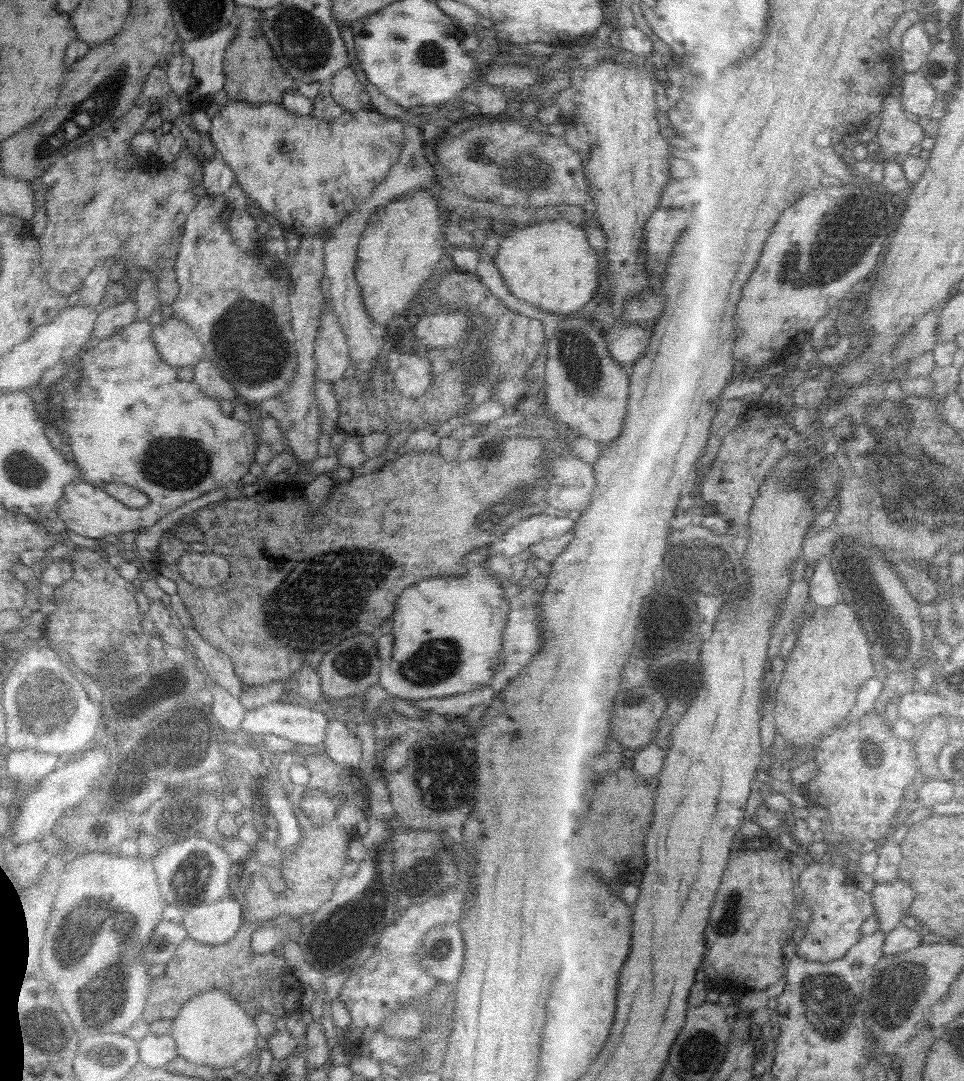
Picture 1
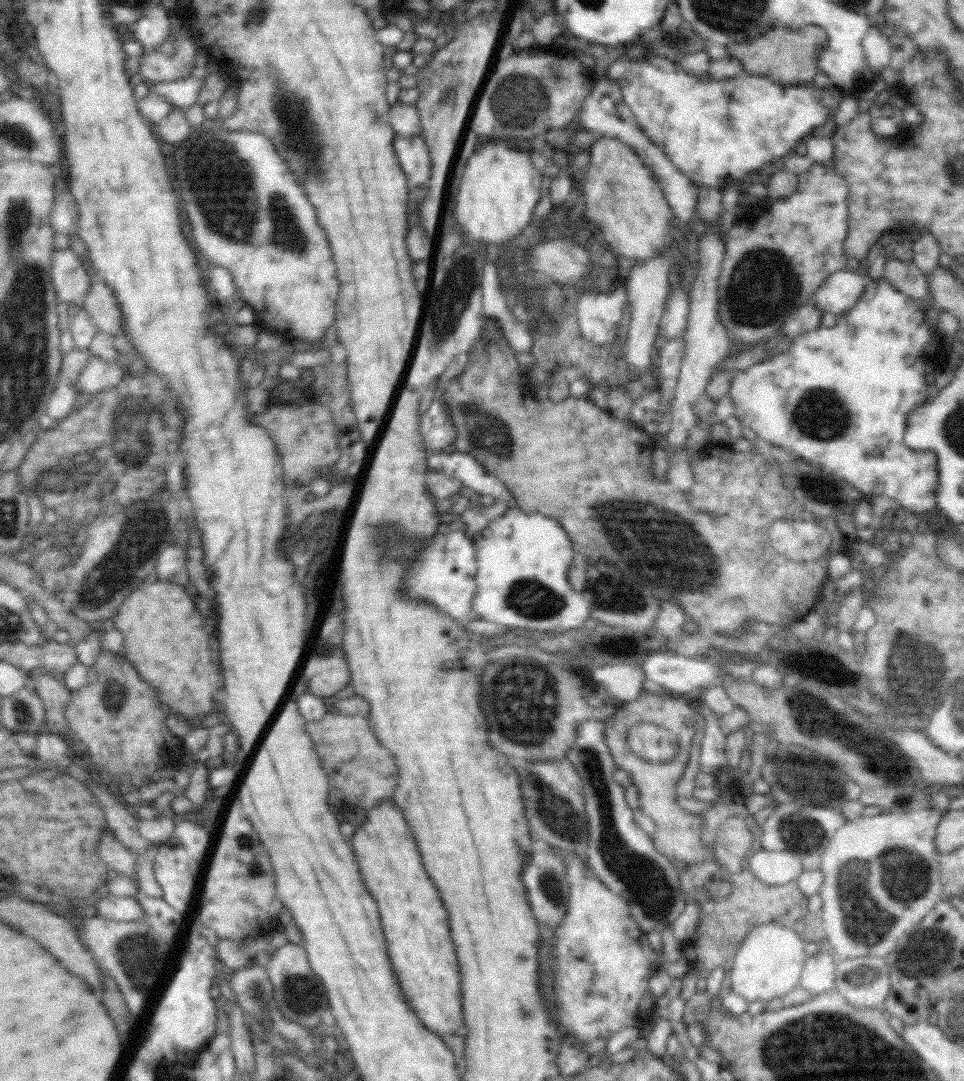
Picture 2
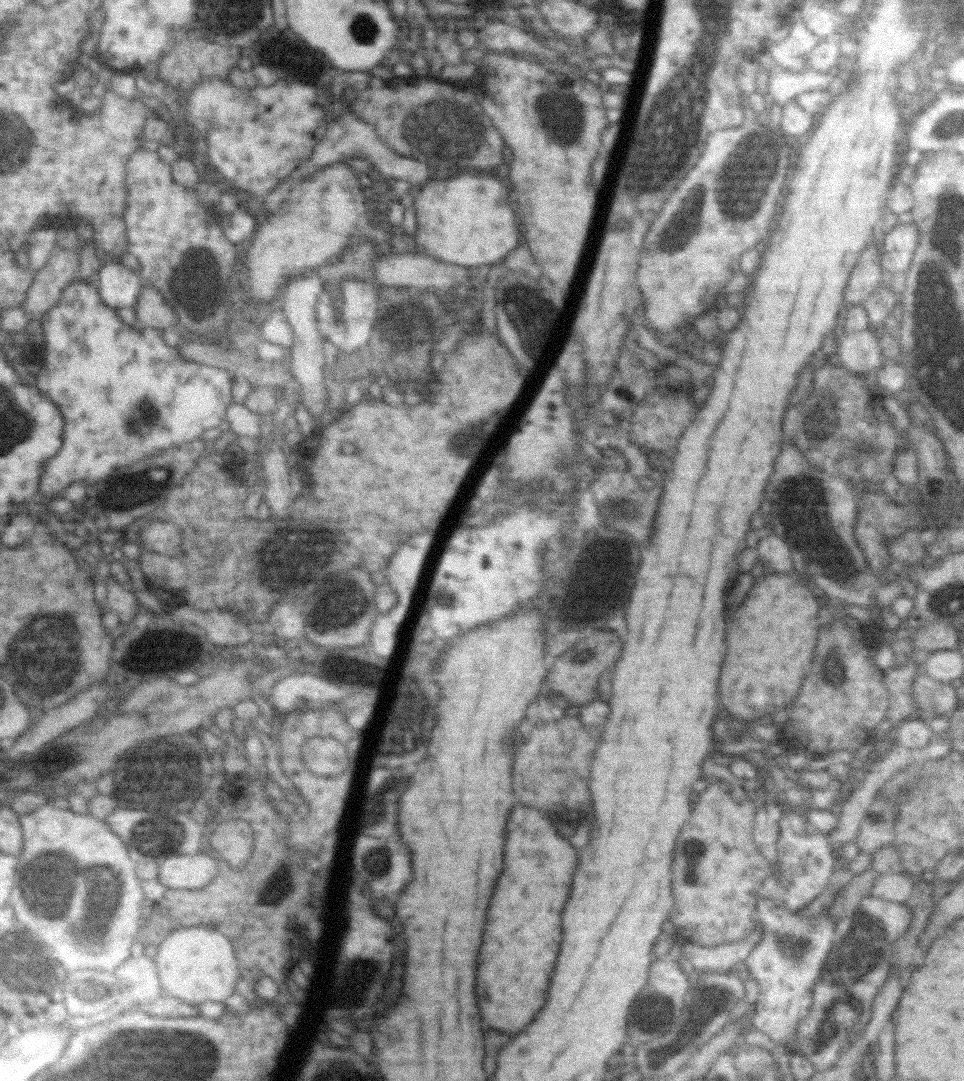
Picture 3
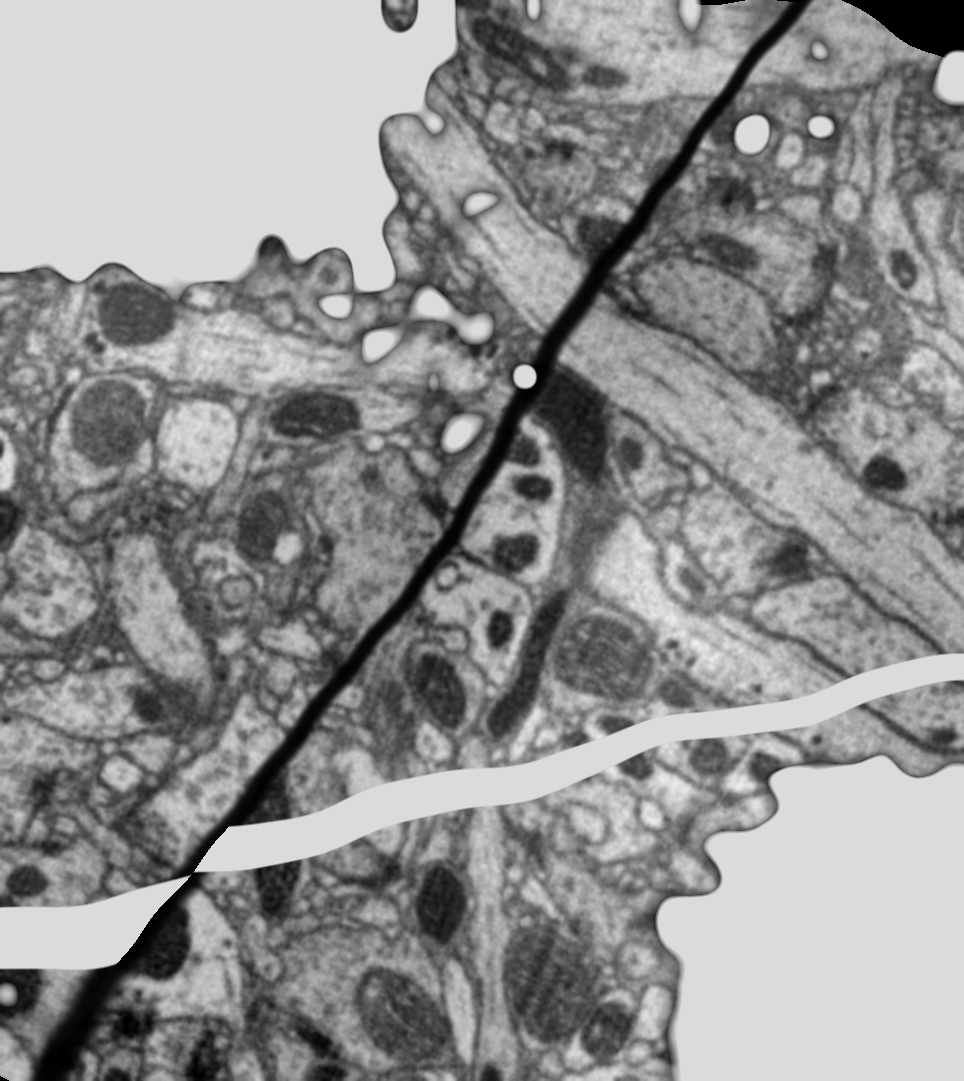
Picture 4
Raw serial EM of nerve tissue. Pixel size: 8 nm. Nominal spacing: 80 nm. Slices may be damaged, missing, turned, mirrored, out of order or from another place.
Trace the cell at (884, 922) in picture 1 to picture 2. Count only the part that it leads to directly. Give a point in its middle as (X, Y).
(119, 859)

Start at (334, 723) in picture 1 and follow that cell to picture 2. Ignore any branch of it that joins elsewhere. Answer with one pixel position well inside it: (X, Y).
(622, 682)

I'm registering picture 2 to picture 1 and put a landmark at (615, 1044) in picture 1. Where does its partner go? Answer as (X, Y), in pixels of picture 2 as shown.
(382, 981)

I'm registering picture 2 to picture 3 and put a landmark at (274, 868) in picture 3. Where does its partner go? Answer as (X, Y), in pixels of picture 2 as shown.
(701, 861)

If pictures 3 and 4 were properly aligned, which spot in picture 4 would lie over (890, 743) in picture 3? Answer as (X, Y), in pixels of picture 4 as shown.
(844, 234)

